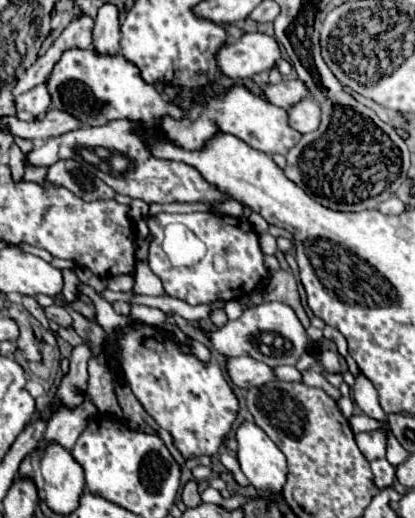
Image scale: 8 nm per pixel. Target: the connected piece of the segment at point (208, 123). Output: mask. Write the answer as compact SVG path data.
M231 88L227 90L227 94L219 100L213 100L213 98L207 98L209 100L209 108L203 108L203 106L193 106L191 104L191 96L193 92L201 92L201 90L185 90L183 92L183 98L177 102L179 108L183 108L185 112L185 118L181 122L175 122L171 118L165 118L161 128L165 130L165 134L179 146L187 148L187 150L197 150L205 144L205 140L209 140L217 126L223 128L225 132L245 140L251 148L257 148L261 152L267 152L267 154L285 154L289 148L293 148L299 140L301 140L301 134L289 126L287 122L287 112L279 106L273 106L271 102L267 102L265 98L261 96L255 96L251 92L247 92L245 88Z

